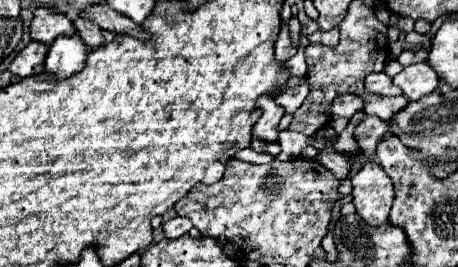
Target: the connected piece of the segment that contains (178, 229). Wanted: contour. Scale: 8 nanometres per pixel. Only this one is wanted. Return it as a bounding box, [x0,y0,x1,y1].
[162,217,192,239]

